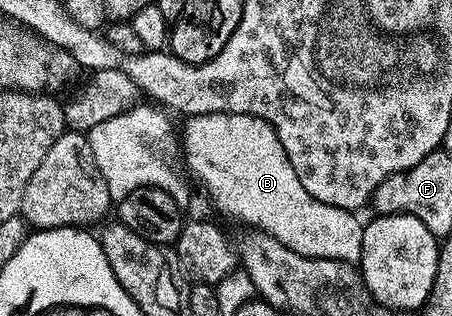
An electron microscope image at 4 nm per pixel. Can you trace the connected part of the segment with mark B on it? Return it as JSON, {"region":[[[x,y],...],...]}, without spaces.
{"region":[[[216,112],[215,114],[199,114],[198,116],[190,116],[184,121],[185,123],[185,160],[189,163],[190,168],[201,178],[202,182],[209,187],[213,194],[214,200],[223,211],[245,221],[249,222],[254,229],[267,233],[268,236],[275,237],[279,242],[283,242],[283,246],[287,246],[291,250],[295,250],[295,254],[303,254],[311,258],[323,258],[324,260],[341,260],[345,264],[356,265],[361,258],[361,252],[357,248],[358,242],[363,242],[363,224],[357,221],[358,213],[348,208],[336,208],[335,206],[327,206],[323,202],[319,202],[311,194],[307,194],[307,190],[303,186],[303,182],[299,178],[299,174],[295,174],[295,170],[291,166],[291,162],[287,158],[287,154],[283,150],[283,142],[279,142],[277,132],[263,118],[258,116],[248,116],[247,114],[235,114],[234,112]]]}

